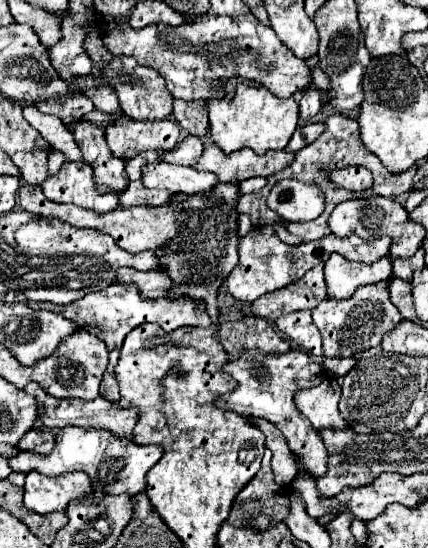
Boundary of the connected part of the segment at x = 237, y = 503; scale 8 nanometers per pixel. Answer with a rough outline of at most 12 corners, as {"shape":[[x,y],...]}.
{"shape":[[266,448],[260,472],[236,496],[228,524],[266,528],[288,516]]}

